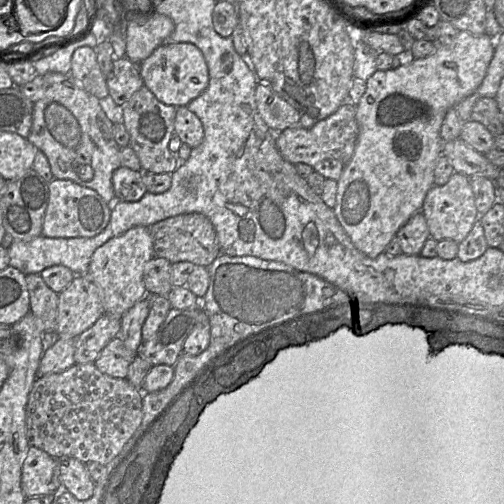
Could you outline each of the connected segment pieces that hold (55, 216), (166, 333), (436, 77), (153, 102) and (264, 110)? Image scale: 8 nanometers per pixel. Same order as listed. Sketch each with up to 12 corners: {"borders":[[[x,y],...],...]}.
{"borders":[[[53,178],[42,236],[94,237],[111,204],[95,190]],[[200,304],[171,307],[137,355],[173,367],[205,315]],[[450,45],[376,70],[333,210],[383,253],[435,185],[445,115],[494,48]],[[145,85],[121,106],[140,171],[172,174],[176,106]],[[258,83],[258,112],[275,133],[300,126],[300,112]]]}

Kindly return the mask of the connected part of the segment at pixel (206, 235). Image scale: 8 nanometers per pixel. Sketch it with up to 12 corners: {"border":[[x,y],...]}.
{"border":[[201,213],[149,227],[155,257],[209,267],[221,253]]}

